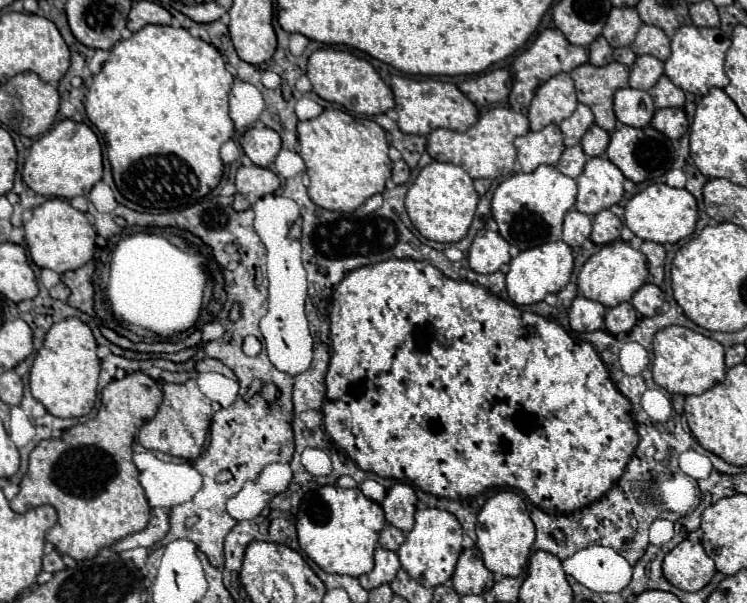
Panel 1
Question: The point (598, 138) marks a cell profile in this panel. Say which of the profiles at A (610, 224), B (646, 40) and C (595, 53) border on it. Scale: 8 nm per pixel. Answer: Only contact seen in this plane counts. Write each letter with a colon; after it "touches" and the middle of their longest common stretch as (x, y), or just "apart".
A: apart
B: apart
C: apart

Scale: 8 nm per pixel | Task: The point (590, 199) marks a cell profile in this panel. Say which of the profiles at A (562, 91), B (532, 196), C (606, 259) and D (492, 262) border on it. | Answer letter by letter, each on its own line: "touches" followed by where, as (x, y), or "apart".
A: apart
B: touches (576, 193)
C: apart
D: apart

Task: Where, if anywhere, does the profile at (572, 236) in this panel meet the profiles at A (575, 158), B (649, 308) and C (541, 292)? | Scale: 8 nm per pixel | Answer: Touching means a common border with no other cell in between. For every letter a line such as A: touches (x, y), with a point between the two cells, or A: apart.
A: apart
B: apart
C: touches (568, 244)

